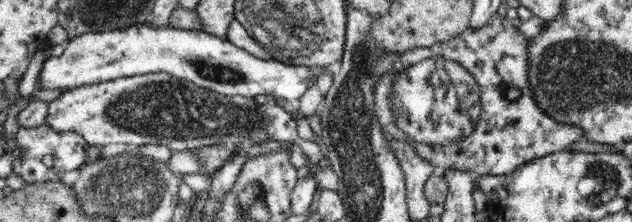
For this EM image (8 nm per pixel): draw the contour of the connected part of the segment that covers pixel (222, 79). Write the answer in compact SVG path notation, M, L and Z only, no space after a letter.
M150 22L129 26L124 30L107 30L72 36L60 57L46 59L39 74L39 89L67 89L104 83L112 79L167 73L221 93L222 95L273 95L274 98L300 99L315 83L318 67L284 64L280 60L264 60L239 49L228 39L202 32L172 27L155 27Z

